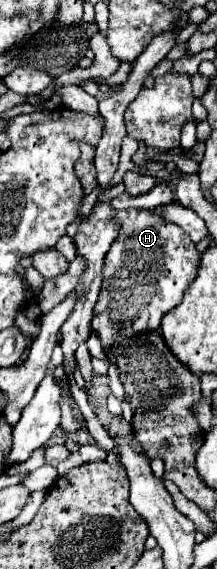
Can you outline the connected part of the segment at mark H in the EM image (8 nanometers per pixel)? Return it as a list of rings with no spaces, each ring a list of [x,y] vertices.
[[[125,209],[117,211],[119,235],[111,245],[103,265],[103,287],[91,319],[91,333],[101,341],[103,353],[115,365],[111,347],[147,331],[157,331],[165,313],[175,309],[185,289],[197,275],[201,255],[191,237],[175,223],[167,223],[159,213]]]

